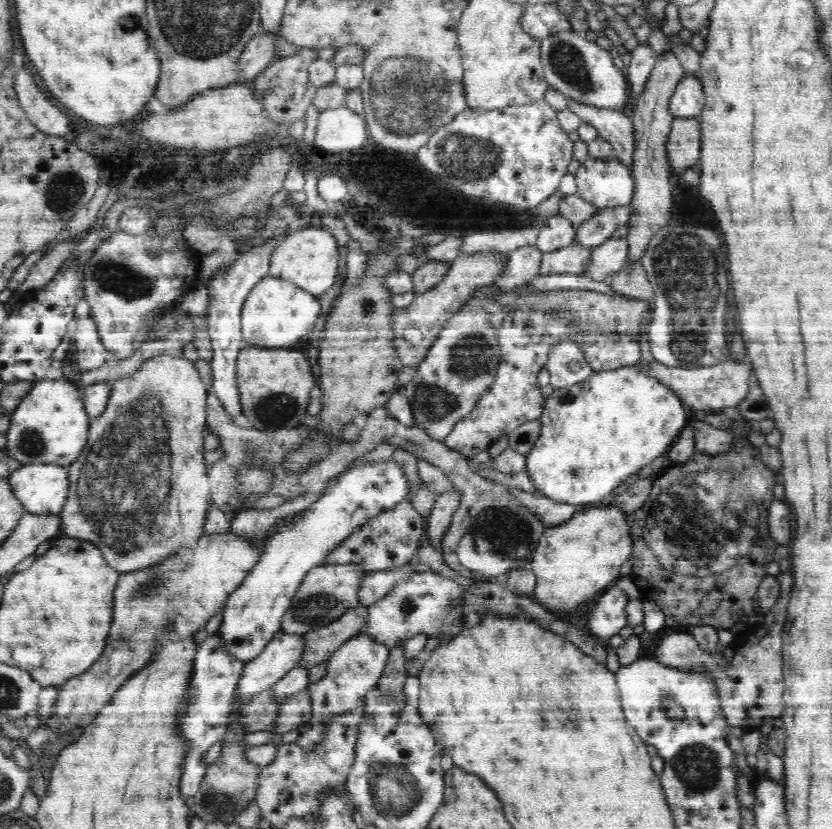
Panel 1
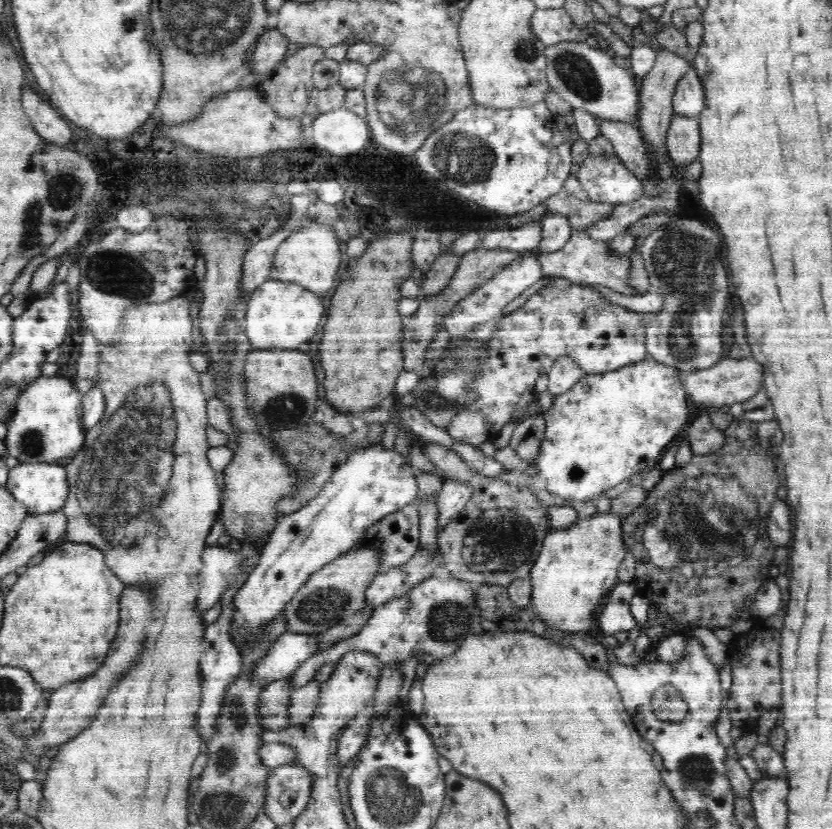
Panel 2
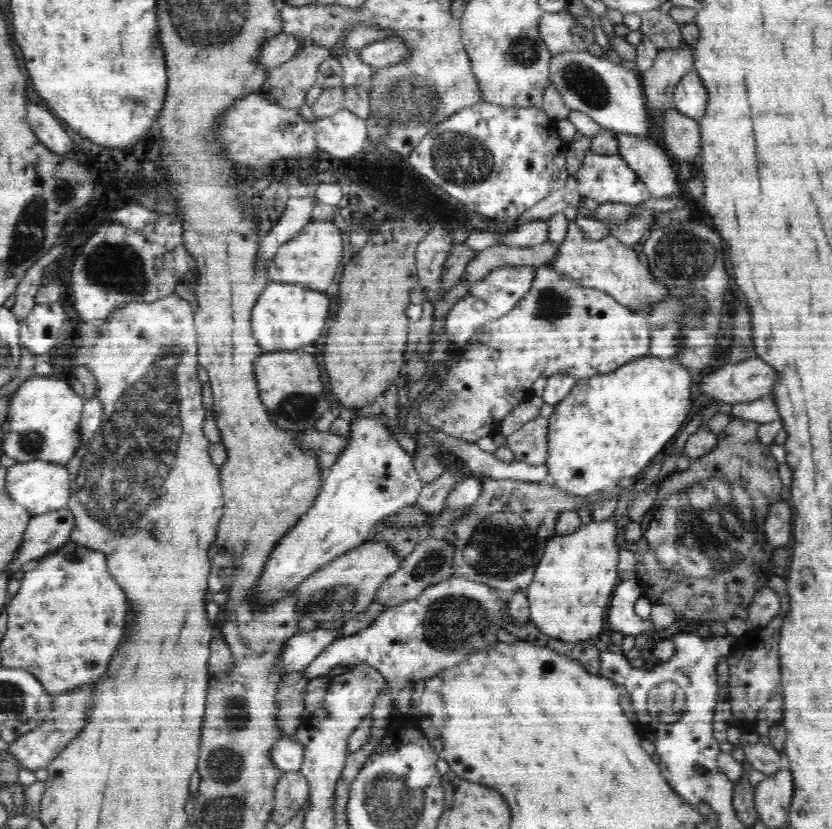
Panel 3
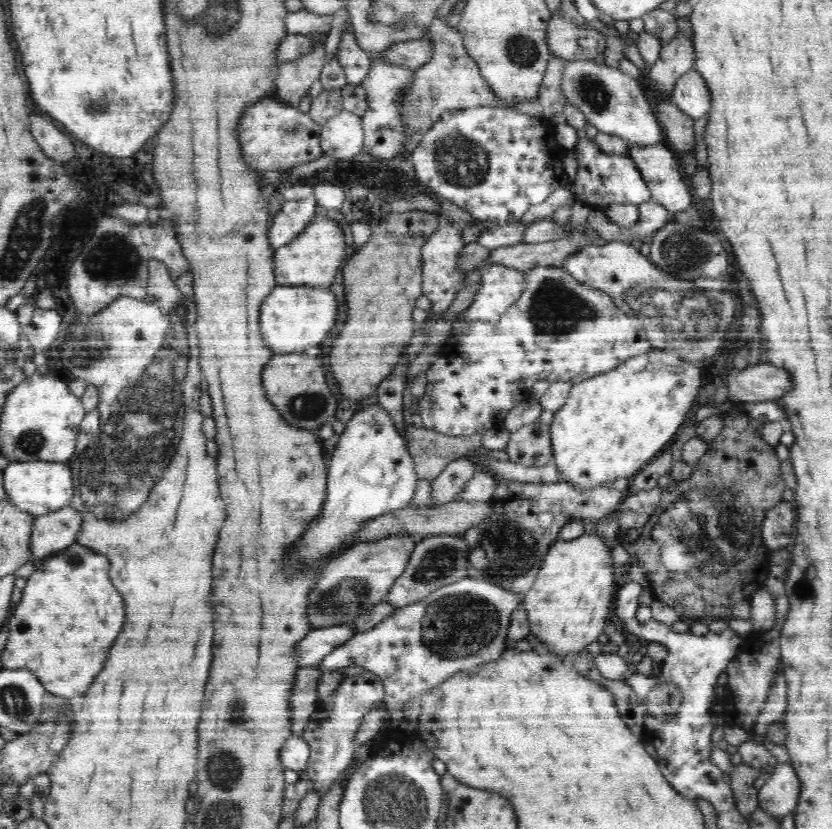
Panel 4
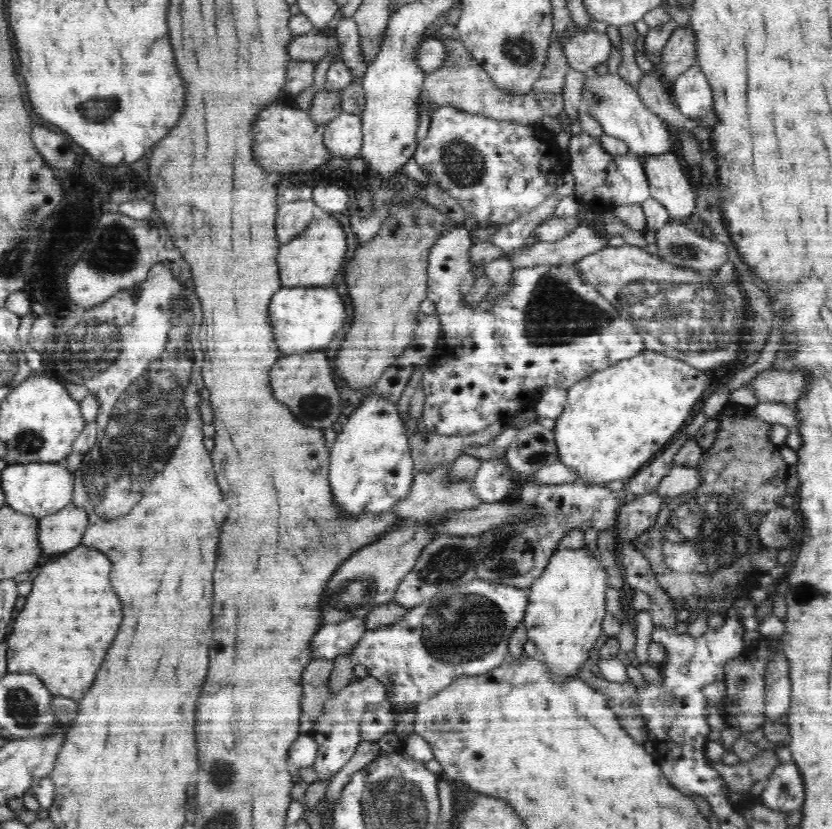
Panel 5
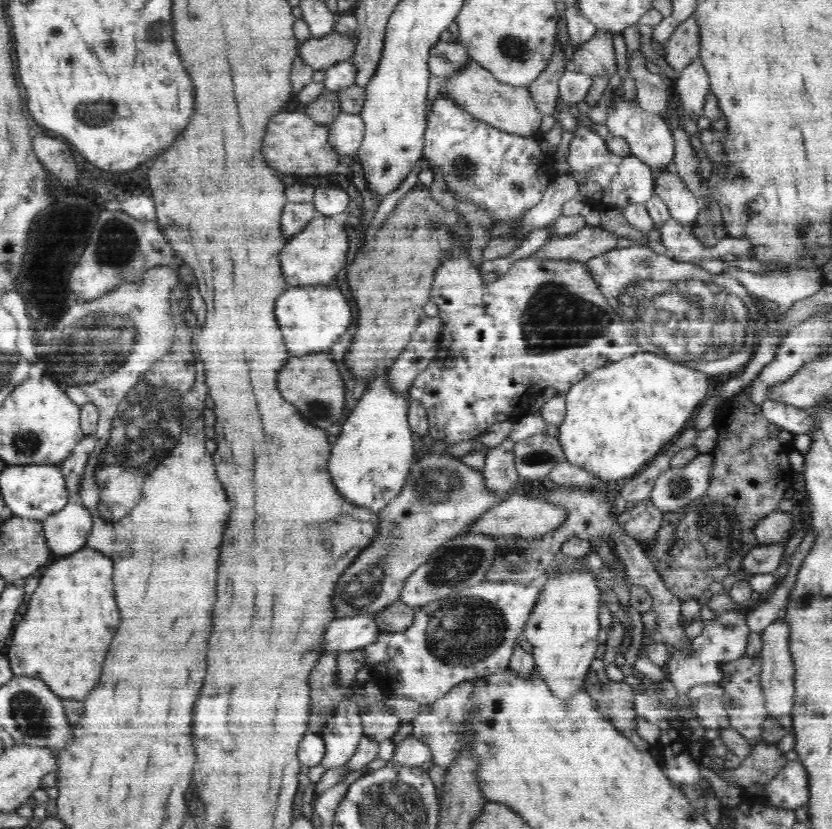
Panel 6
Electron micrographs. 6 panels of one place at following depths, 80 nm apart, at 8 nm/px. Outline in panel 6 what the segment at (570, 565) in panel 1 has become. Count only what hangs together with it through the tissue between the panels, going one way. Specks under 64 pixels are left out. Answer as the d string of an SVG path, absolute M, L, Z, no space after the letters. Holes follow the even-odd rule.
M590 569L560 576L552 574L523 630L522 636L533 646L535 666L556 698L574 698L580 694L590 663L596 658L594 654L601 630L598 616L602 604L598 579Z

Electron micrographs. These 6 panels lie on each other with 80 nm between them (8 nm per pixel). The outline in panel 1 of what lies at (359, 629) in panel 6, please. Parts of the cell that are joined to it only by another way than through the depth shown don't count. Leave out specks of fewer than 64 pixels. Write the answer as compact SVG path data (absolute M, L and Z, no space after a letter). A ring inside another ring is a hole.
M280 630L266 644L260 656L245 663L242 676L237 684L239 698L249 703L256 694L268 690L296 667L304 650L301 634L289 634Z

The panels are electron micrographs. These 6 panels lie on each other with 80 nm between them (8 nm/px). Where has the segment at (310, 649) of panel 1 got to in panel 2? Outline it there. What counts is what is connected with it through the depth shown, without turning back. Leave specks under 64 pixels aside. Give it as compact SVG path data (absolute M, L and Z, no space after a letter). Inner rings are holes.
M367 603L362 610L354 613L340 624L334 625L330 629L316 634L319 638L317 652L328 650L333 643L359 633L363 626L368 622L371 612L374 609L375 607L372 604Z

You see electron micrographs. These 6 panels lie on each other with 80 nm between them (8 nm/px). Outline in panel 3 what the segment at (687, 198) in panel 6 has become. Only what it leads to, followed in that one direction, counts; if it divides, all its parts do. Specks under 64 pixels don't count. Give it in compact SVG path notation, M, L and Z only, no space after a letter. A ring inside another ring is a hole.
M616 133L613 135L618 141L617 154L620 155L627 165L635 172L637 177L645 183L654 198L675 197L668 196L672 192L678 190L678 176L672 170L672 162L670 156L666 156L666 152L656 144L654 138L636 137L626 133Z

